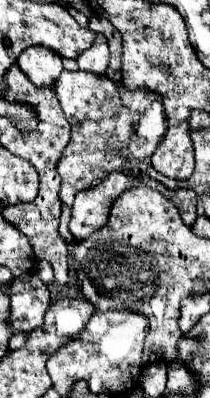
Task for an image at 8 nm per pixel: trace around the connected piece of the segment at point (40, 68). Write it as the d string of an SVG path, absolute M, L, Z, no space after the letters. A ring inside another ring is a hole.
M27 47L19 55L17 65L35 87L55 87L55 79L63 71L61 57L47 47Z

